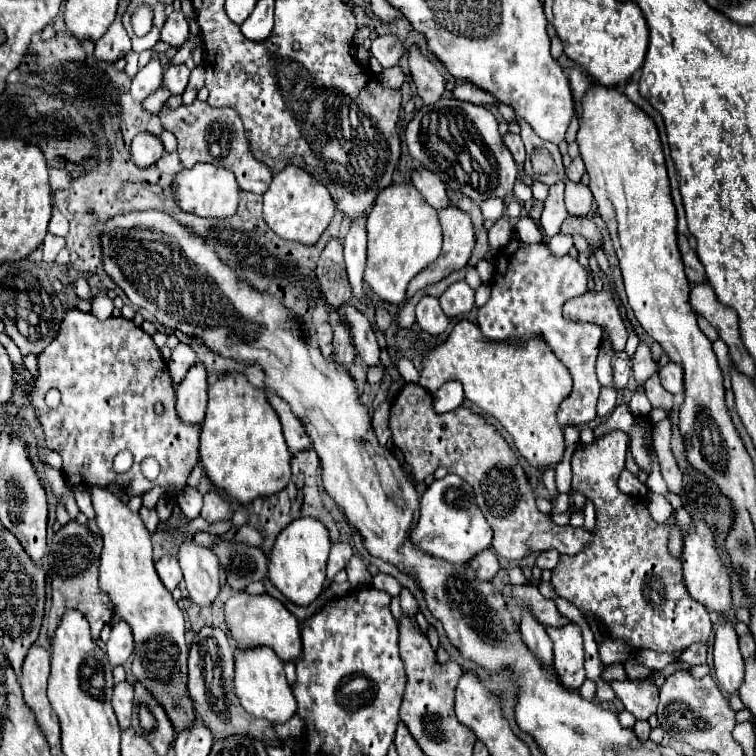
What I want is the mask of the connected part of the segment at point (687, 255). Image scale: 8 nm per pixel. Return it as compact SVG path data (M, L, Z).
M679 236L677 242L679 242L679 252L681 252L681 258L683 258L683 266L685 266L685 274L687 274L689 282L691 284L703 282L705 280L705 270L703 270L701 260L697 258L695 250L691 248L689 238L687 236Z

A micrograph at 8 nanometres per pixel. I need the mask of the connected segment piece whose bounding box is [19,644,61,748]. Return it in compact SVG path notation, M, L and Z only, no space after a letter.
M35 644L27 652L19 684L25 702L33 710L43 736L47 738L51 748L57 748L61 744L61 736L59 736L61 730L59 730L57 714L53 712L47 700L47 676L49 676L49 652L43 646Z

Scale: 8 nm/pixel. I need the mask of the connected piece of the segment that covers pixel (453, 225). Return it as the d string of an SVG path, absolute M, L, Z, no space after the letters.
M447 206L447 208L439 210L439 220L441 220L441 228L443 228L441 256L433 264L429 264L423 272L419 272L419 276L415 276L415 280L411 280L407 300L417 290L443 280L445 276L449 276L455 270L461 270L469 262L469 256L475 246L471 218L463 210L459 210L455 206Z

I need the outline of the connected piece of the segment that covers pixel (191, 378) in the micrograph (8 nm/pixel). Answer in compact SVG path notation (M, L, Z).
M201 362L193 364L177 386L177 412L181 420L201 424L207 408L207 370Z

